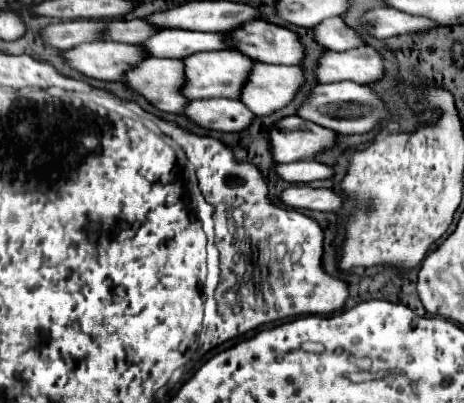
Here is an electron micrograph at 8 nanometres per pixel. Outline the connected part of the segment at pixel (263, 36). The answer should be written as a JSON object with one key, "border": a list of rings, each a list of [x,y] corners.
{"border":[[[251,21],[231,33],[231,45],[263,63],[301,65],[305,59],[305,45],[301,35],[267,21]]]}

